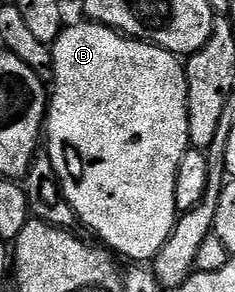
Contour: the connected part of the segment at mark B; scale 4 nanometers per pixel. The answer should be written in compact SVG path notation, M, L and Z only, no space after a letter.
M82 19L79 25L67 24L63 28L62 34L55 39L52 46L52 92L48 97L44 122L44 149L58 176L58 186L62 188L63 198L72 207L75 218L79 222L83 221L103 241L99 242L107 250L113 251L119 258L131 257L134 260L131 262L134 263L153 262L160 247L164 247L164 243L170 238L174 222L180 216L176 207L176 171L180 167L180 159L184 159L189 148L191 143L186 106L186 70L183 62L175 54L146 41L135 41L125 33L119 33L116 29L109 29L107 25L99 25L98 22L89 19Z

